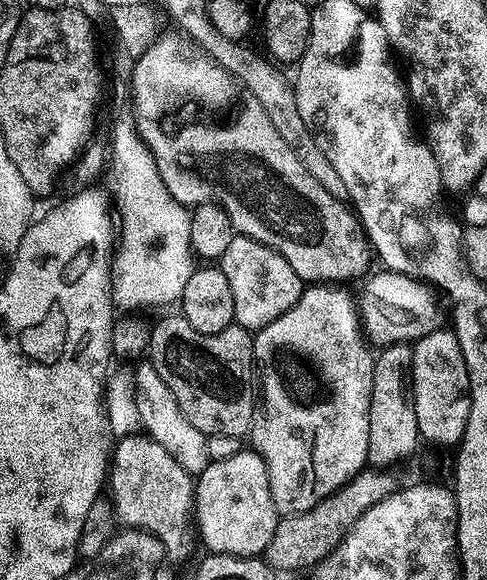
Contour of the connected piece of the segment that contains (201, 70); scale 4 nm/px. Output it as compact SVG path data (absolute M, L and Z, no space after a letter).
M161 39L158 43L150 42L143 54L132 64L132 104L135 109L137 132L154 155L163 183L170 190L171 195L186 205L208 203L211 197L216 197L221 207L229 214L230 225L236 234L250 235L255 241L275 248L289 262L291 269L295 269L295 273L299 273L299 277L306 284L345 285L348 279L359 278L358 280L360 280L370 270L370 268L368 269L369 255L371 259L369 239L365 235L361 220L342 200L336 199L326 189L323 189L323 185L304 168L299 157L293 152L291 145L283 141L283 137L279 135L278 130L271 123L271 118L264 111L263 105L256 100L256 97L246 89L243 90L241 83L227 69L221 68L211 56L204 53L196 54L189 59L188 53L181 51L179 40Z

